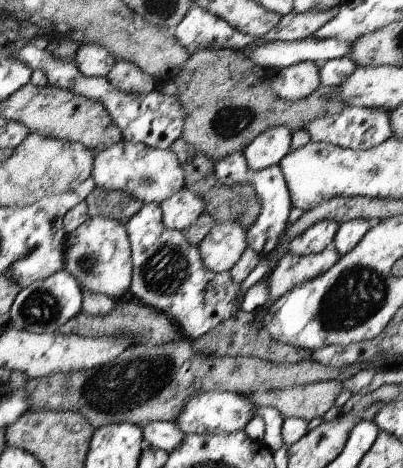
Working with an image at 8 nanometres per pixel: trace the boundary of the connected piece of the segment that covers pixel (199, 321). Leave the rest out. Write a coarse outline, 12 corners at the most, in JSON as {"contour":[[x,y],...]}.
{"contour":[[158,203],[126,227],[129,290],[194,341],[240,309]]}

